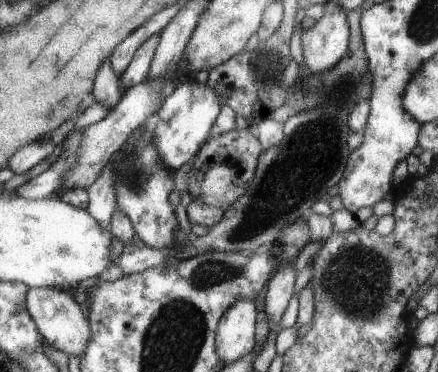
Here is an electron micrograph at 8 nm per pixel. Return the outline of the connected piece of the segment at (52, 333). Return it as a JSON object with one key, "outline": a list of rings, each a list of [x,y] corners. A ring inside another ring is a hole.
{"outline":[[[40,287],[31,288],[28,293],[28,310],[34,317],[44,340],[58,351],[66,355],[83,355],[88,349],[92,337],[92,323],[85,317],[85,311],[75,301],[73,296],[64,288]]]}

